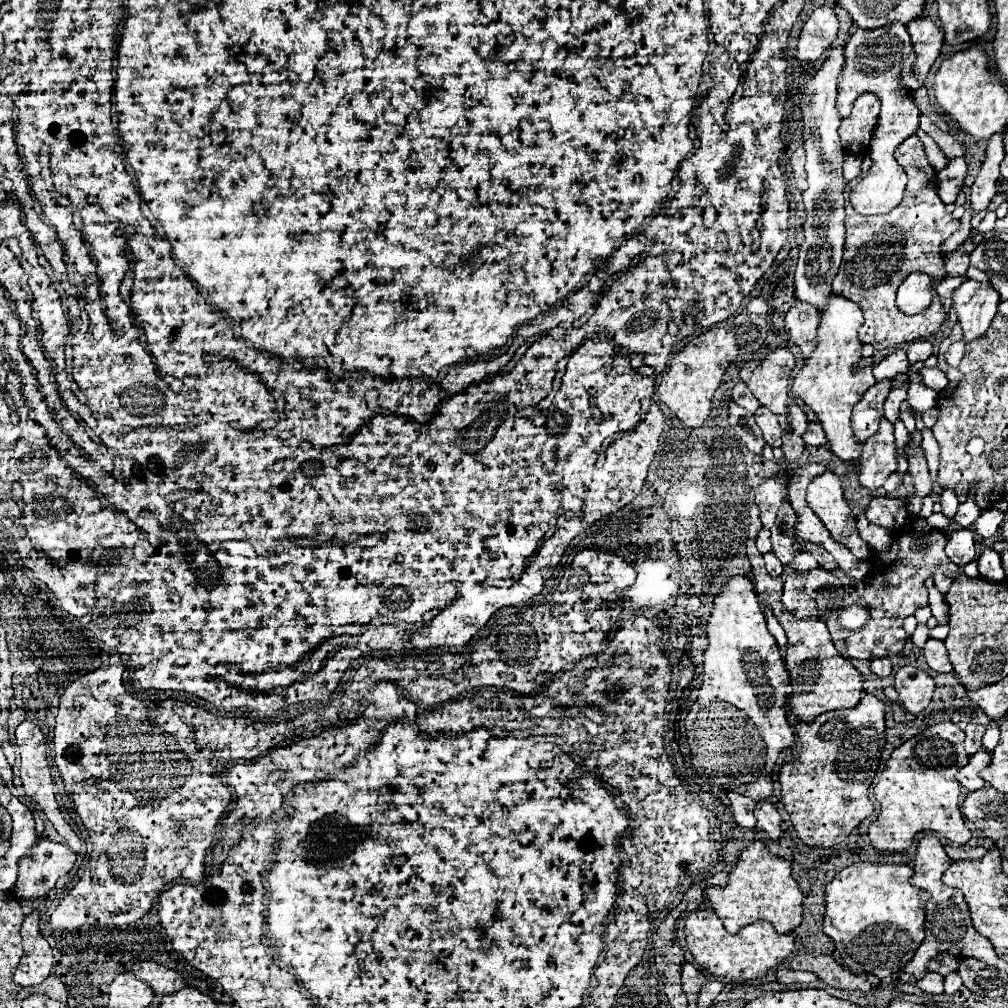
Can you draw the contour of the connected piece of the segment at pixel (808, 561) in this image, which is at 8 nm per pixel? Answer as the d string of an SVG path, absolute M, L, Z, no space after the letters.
M798 554L788 566L792 566L794 570L810 570L810 568L814 568L814 558L810 556L810 554Z

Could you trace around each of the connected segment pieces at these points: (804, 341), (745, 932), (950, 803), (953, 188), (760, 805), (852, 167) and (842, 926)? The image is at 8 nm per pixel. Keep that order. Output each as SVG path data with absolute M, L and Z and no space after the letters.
M796 300L792 308L786 312L786 326L792 334L792 340L800 346L802 356L808 358L816 346L816 328L818 328L820 316L816 310L812 310L812 304L806 304L802 300Z
M712 908L694 910L686 922L686 944L696 964L714 976L722 976L728 980L752 980L762 978L770 968L784 962L794 952L794 936L778 934L770 922L756 920L740 932L730 934L722 926L722 920L714 914Z
M954 722L934 724L898 746L874 788L876 800L880 802L880 816L868 828L872 846L876 850L900 852L908 848L914 834L922 830L940 832L956 846L964 846L970 840L970 830L960 814L960 782L954 774L966 764L968 754L964 750L964 732Z
M942 180L938 184L938 196L942 198L944 204L952 204L958 196L958 190L960 190L962 182L960 180Z
M768 800L756 802L754 816L758 820L756 828L764 830L772 840L780 838L780 812L776 810L776 806L772 802L768 802Z
M846 154L846 160L844 160L844 178L850 182L854 180L858 174L860 174L860 164L862 160L858 156L850 156Z
M856 862L840 870L832 882L826 884L826 912L824 932L834 940L834 946L850 972L870 974L876 968L902 970L924 940L924 904L928 892L910 886L912 868L906 864L870 864Z

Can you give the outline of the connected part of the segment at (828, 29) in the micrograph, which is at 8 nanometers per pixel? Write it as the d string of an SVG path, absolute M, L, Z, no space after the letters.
M830 6L816 8L802 26L796 58L802 62L818 60L824 54L824 50L828 50L834 44L836 34L838 34L838 18L834 10Z

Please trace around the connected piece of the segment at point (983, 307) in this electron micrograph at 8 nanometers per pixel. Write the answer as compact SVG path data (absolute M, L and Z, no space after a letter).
M964 280L960 288L952 290L950 300L950 308L954 310L958 324L964 330L962 342L978 340L978 336L988 330L1000 304L998 292L994 292L992 286L976 280Z

